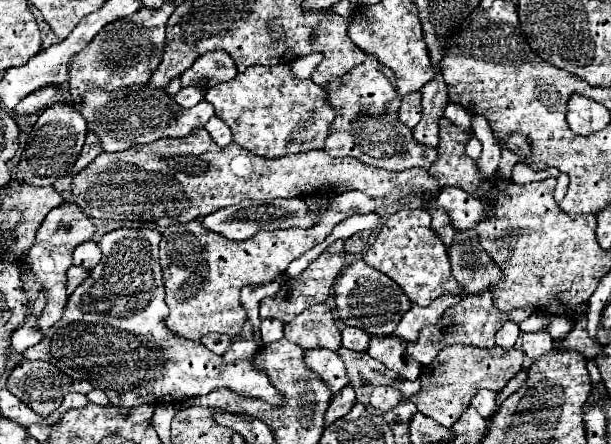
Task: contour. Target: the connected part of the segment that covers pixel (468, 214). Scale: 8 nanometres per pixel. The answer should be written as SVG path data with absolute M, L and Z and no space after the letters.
M451 186L441 190L437 206L443 206L451 214L451 220L455 222L455 226L459 226L459 230L475 228L481 216L493 210L487 202L481 202L471 194L463 192L461 188L451 188Z

